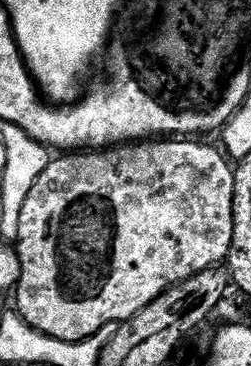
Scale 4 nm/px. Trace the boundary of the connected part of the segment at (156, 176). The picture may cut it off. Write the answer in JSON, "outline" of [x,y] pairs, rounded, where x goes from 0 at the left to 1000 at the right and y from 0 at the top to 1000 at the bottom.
{"outline":[[[522,385],[434,407],[263,418],[243,426],[251,434],[203,432],[191,462],[159,473],[143,505],[127,505],[127,527],[112,527],[112,549],[96,549],[80,582],[64,590],[64,683],[80,702],[64,850],[96,880],[195,923],[255,934],[331,934],[414,896],[430,880],[486,883],[558,855],[558,844],[606,833],[622,811],[637,811],[705,773],[749,768],[781,746],[825,740],[837,730],[896,721],[932,645],[932,456],[920,437],[857,402],[833,402],[821,385]]]}

